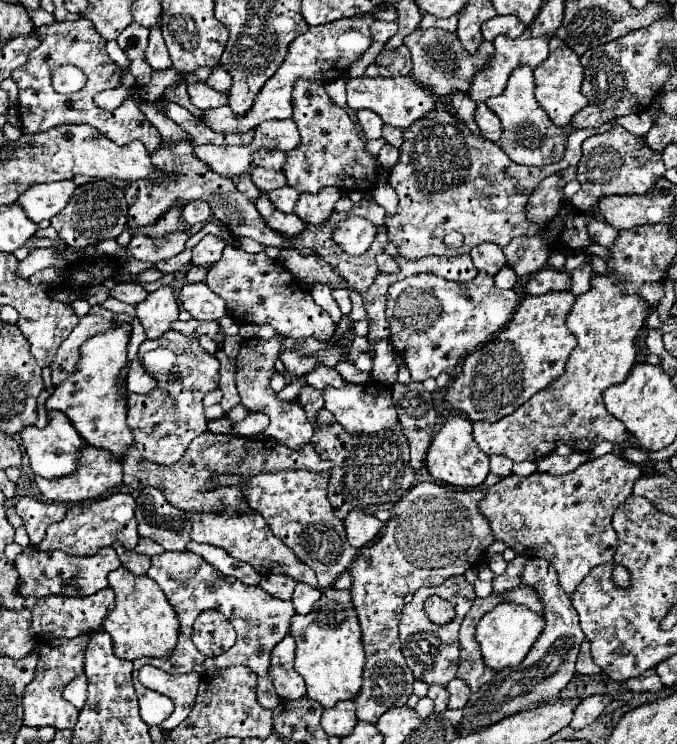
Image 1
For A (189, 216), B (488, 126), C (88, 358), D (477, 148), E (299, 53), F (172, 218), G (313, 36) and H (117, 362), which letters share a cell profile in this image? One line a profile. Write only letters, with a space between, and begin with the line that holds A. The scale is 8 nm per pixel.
A
B
C H
D
E G
F

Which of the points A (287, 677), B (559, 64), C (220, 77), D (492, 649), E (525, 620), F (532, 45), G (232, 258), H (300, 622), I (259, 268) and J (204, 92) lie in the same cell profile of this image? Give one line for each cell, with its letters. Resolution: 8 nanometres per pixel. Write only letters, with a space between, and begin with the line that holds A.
A
B
C
D E
F
G I
H
J

